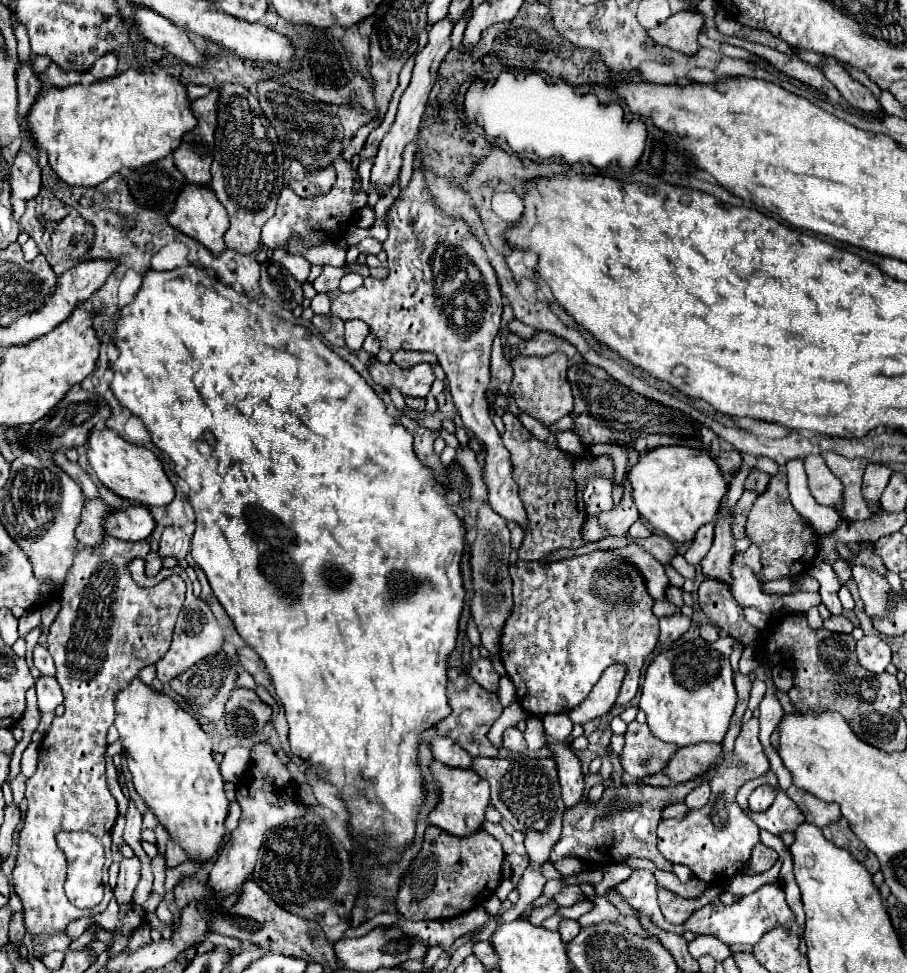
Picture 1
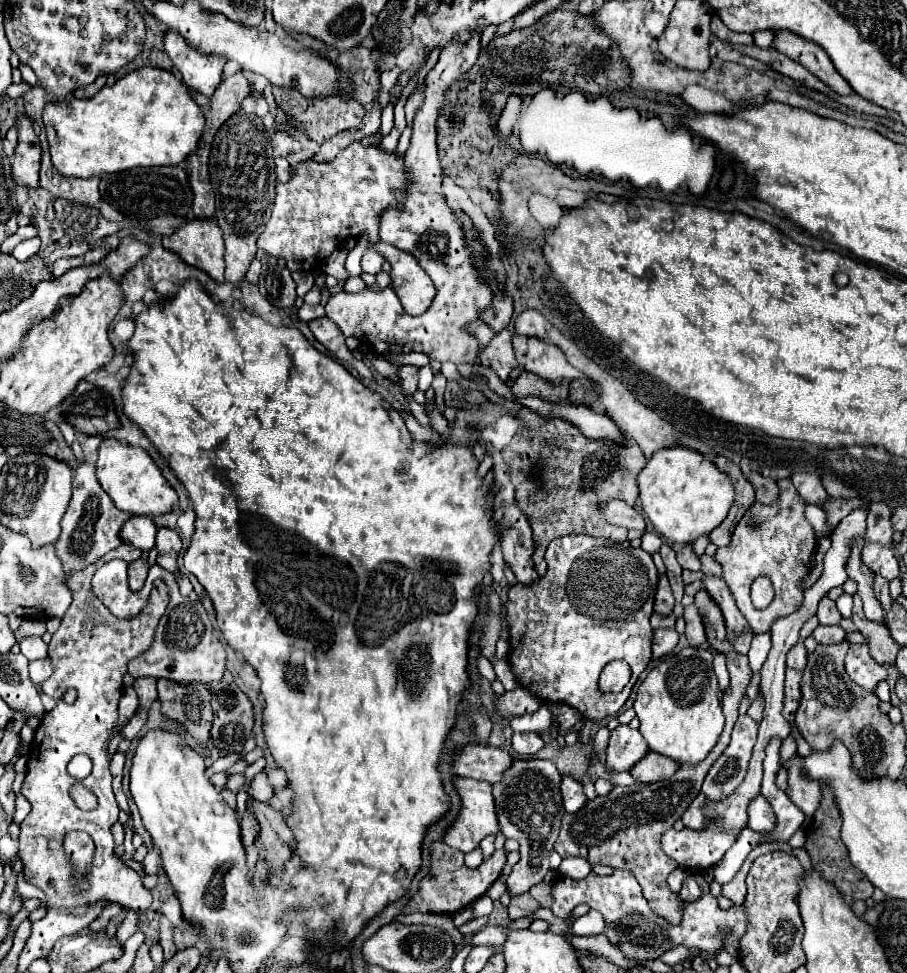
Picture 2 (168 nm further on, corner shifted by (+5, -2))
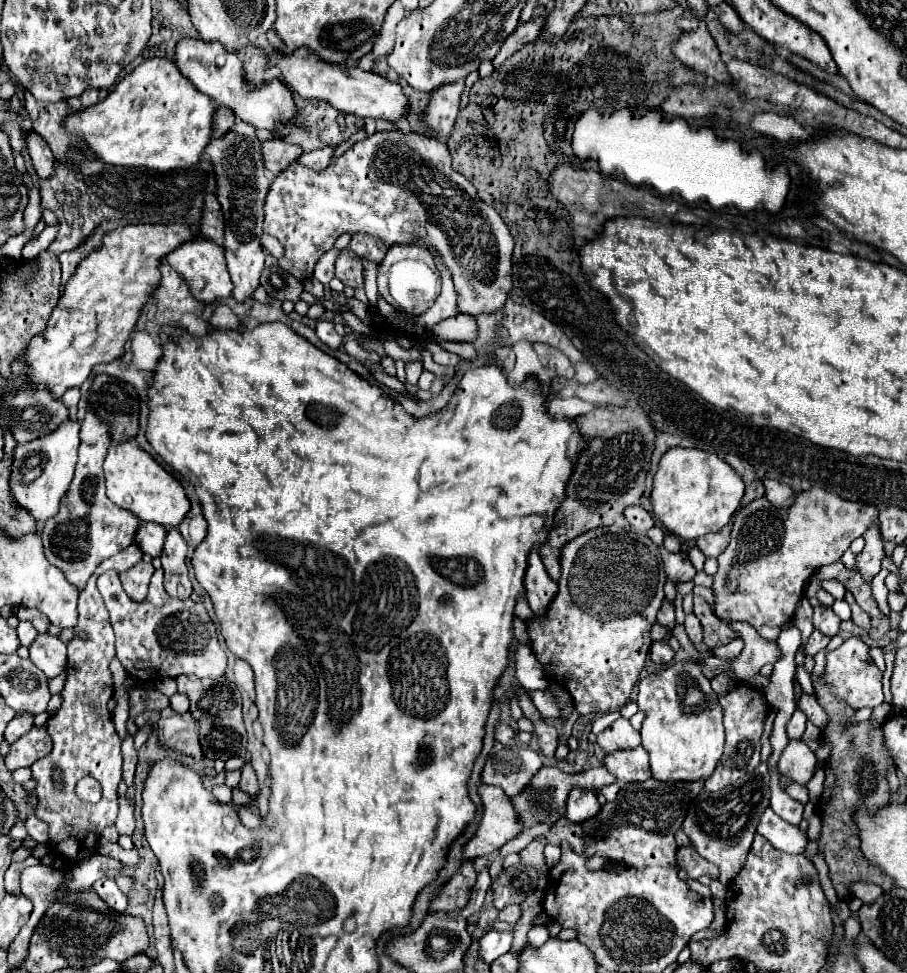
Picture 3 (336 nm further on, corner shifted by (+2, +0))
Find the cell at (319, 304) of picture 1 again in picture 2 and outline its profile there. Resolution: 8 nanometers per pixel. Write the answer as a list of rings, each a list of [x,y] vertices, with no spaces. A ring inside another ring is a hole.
[[[303,304],[303,306],[299,308],[299,312],[297,312],[297,314],[299,314],[299,318],[301,318],[303,322],[311,322],[311,320],[325,316],[325,310],[323,310],[323,306],[321,306],[321,304],[317,304],[317,306]]]

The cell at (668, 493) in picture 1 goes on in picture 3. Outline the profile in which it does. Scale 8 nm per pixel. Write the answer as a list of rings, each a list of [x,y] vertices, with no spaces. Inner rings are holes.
[[[670,448],[654,476],[652,506],[656,518],[678,538],[696,540],[708,532],[722,530],[740,508],[744,482],[740,474],[716,454],[698,448]]]

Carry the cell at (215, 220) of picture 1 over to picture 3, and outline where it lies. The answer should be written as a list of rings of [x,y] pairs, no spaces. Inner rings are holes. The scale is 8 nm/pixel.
[[[196,238],[192,242],[186,242],[178,246],[172,254],[168,254],[168,264],[180,274],[180,278],[186,282],[190,294],[204,304],[212,304],[216,300],[224,300],[232,296],[232,282],[226,270],[226,260],[224,260],[224,250],[214,244],[206,242],[204,238]]]

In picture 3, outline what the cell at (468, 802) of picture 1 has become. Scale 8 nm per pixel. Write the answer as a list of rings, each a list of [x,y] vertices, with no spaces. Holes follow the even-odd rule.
[[[482,784],[480,796],[484,802],[484,816],[476,836],[464,846],[466,860],[488,856],[522,832],[518,812],[502,788]]]

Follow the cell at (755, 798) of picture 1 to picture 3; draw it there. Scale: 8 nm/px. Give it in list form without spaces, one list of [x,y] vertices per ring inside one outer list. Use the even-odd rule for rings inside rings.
[[[766,808],[760,818],[758,834],[762,834],[776,850],[782,850],[786,854],[804,854],[808,846],[806,832],[802,832],[798,826],[784,822],[770,808]]]

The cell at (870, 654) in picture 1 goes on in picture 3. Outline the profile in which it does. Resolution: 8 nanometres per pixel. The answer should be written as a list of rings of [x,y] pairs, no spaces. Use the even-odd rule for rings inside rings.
[[[852,636],[852,638],[844,640],[842,646],[838,646],[836,650],[832,650],[832,652],[826,654],[824,680],[828,682],[832,696],[836,700],[848,704],[854,710],[866,708],[866,706],[874,708],[874,706],[878,706],[878,704],[884,702],[884,694],[882,694],[882,672],[878,670],[878,666],[870,658],[870,648],[858,636]]]

